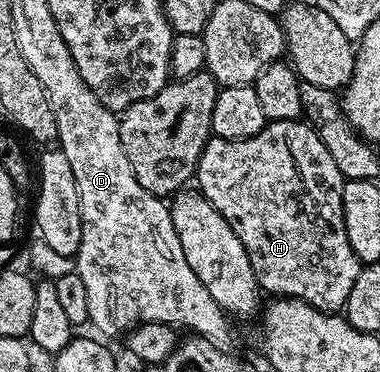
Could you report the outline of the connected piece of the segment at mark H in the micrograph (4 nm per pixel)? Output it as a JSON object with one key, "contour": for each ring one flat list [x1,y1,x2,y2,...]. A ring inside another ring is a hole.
{"contour":[[300,119,270,121,258,135,241,141,209,137,194,178,199,192,230,223,234,235,242,239,242,247,250,255,250,267,254,267,256,281,265,294,293,297,318,311,334,314,343,310,350,287,354,287,354,279,358,279,362,268,350,239,346,239,342,211,345,180,315,128]]}

